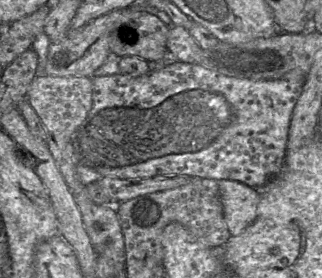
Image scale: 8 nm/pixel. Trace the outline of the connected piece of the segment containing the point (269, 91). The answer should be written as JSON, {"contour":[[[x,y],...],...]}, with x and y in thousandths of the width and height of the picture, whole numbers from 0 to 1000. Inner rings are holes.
{"contour":[[[528,223],[525,230],[466,252],[438,273],[351,266],[329,273],[286,273],[286,385],[264,435],[242,457],[220,493],[230,547],[230,583],[270,597],[320,637],[370,644],[438,644],[484,633],[593,633],[640,644],[727,647],[807,680],[854,637],[876,608],[888,558],[898,446],[910,388],[938,331],[935,291],[776,288],[702,273],[612,230]]]}

